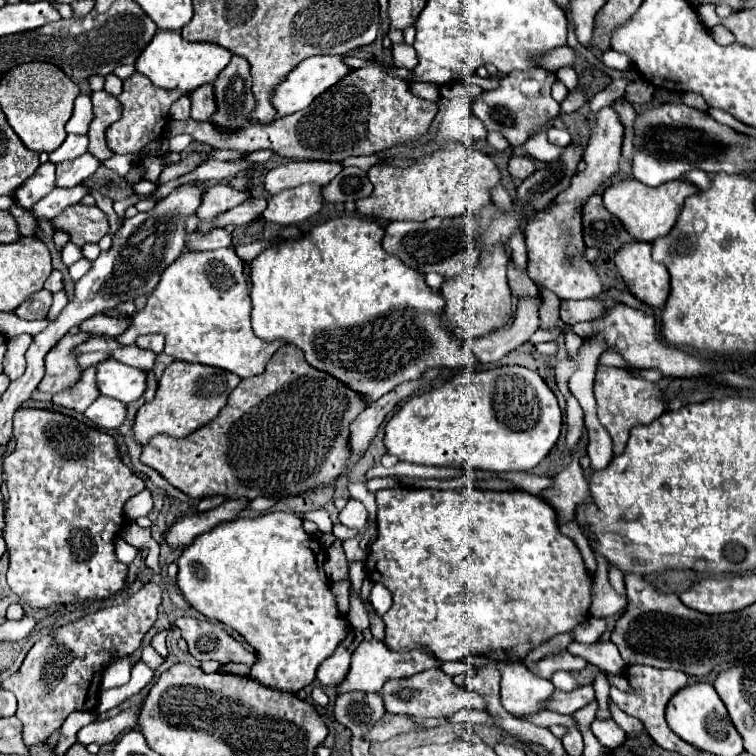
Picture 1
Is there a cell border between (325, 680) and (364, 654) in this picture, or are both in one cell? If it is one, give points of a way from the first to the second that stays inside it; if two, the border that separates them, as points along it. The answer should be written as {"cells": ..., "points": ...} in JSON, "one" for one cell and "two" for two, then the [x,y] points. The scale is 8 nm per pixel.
{"cells":"two","points":[[335,689],[346,679],[347,673],[350,671],[352,654],[364,638]]}

